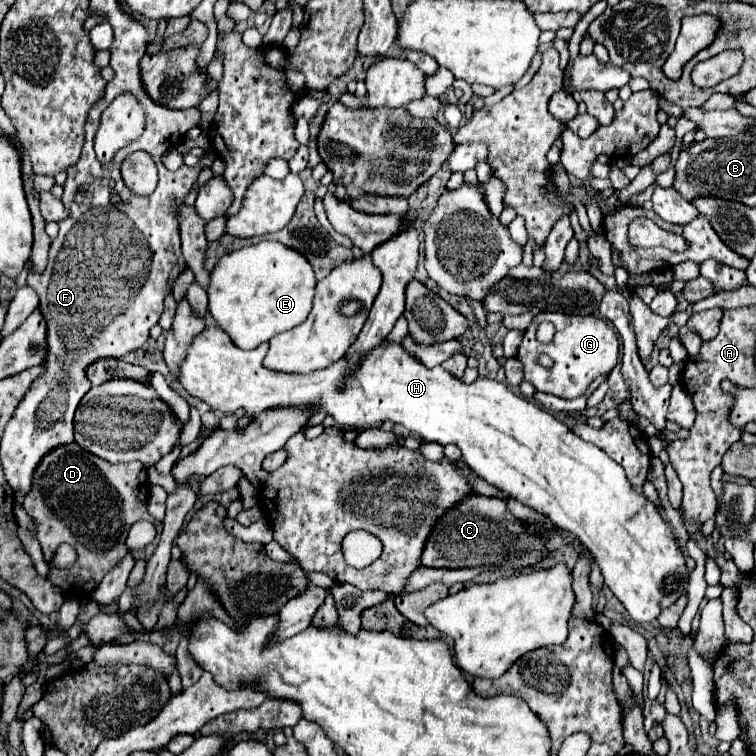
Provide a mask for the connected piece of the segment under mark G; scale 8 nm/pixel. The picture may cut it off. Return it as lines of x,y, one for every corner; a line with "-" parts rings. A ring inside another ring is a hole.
538,313
532,319
530,327
526,329
516,357
524,365
524,377
536,387
536,391
544,391
564,399
574,399
584,395
594,379
598,379
600,375
608,375
616,367
618,351
620,351
620,343
616,339
614,329
606,321
594,315
576,317
566,313
-
544,321
550,321
556,327
556,335
552,343
540,343
536,339
536,329
-
540,355
550,355
554,365
552,367
538,365

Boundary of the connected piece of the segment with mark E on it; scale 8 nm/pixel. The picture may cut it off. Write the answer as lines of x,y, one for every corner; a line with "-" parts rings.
260,241
224,255
210,273
208,311
240,349
254,349
306,321
314,301
314,269
304,255
278,241

